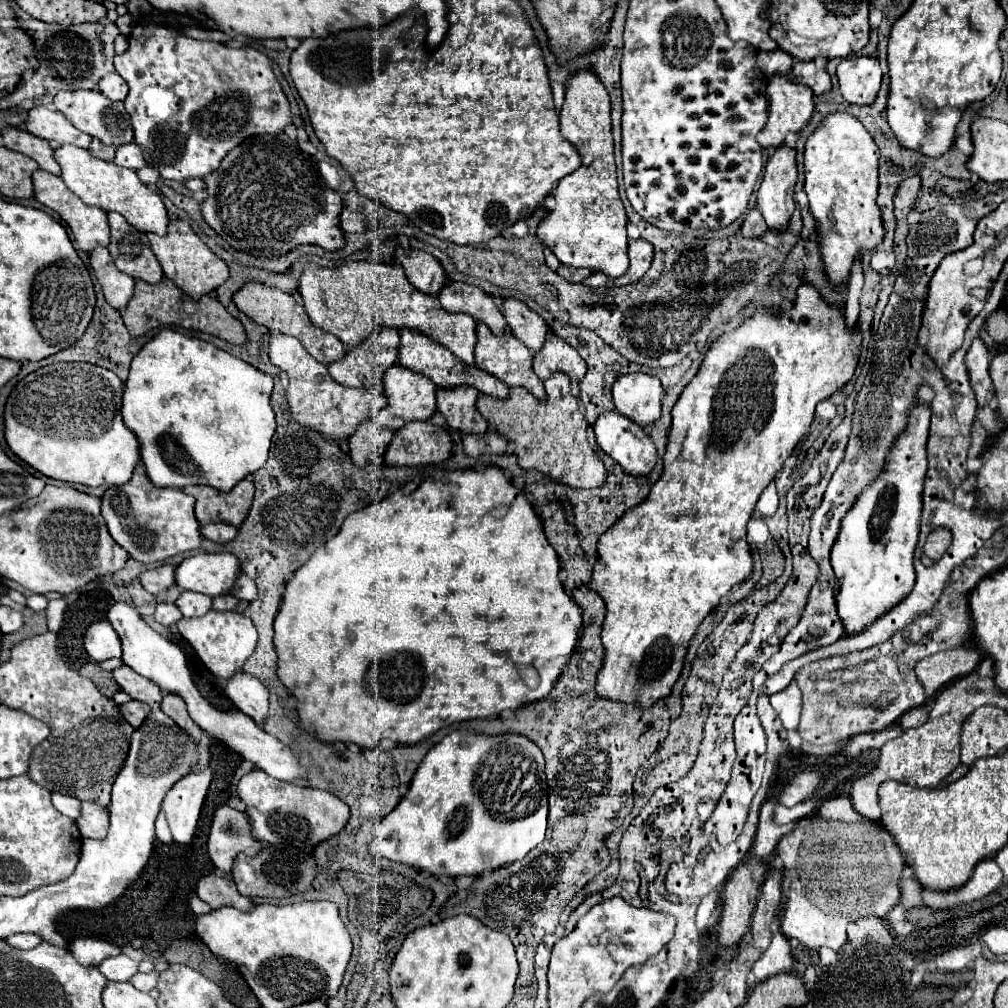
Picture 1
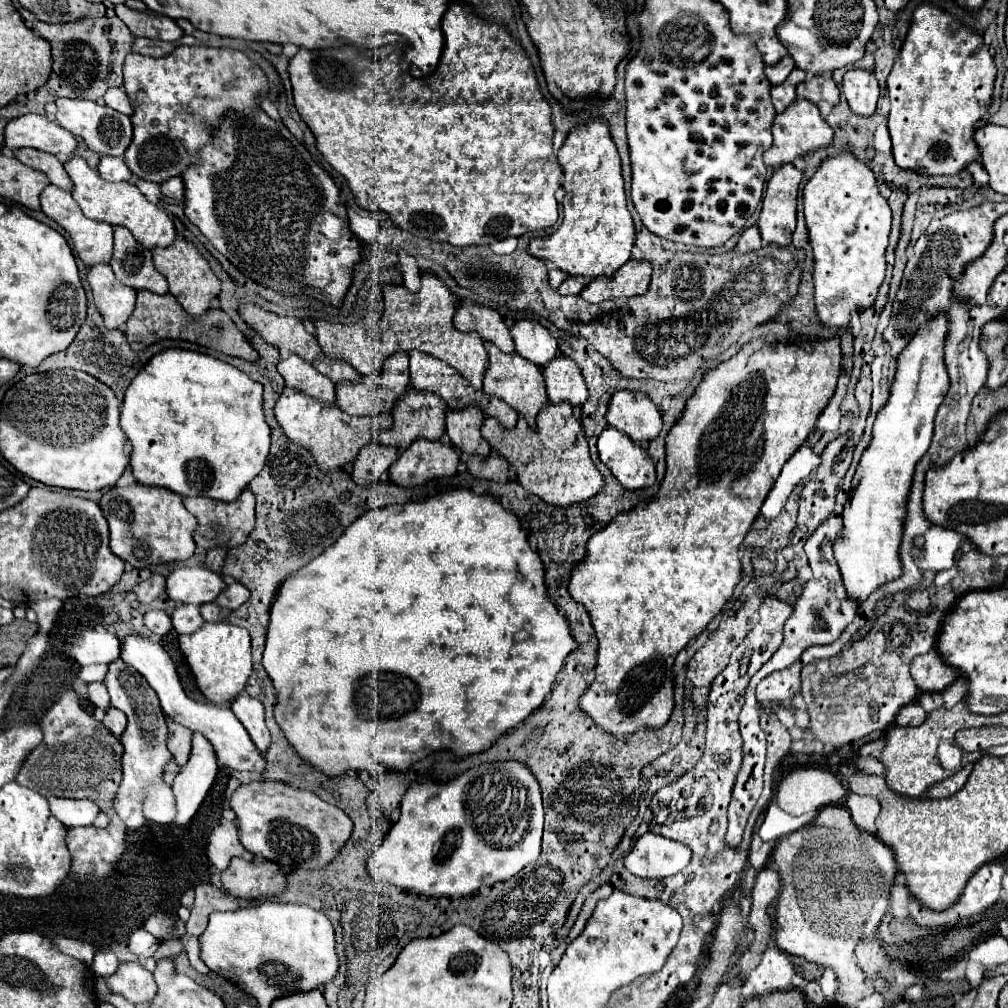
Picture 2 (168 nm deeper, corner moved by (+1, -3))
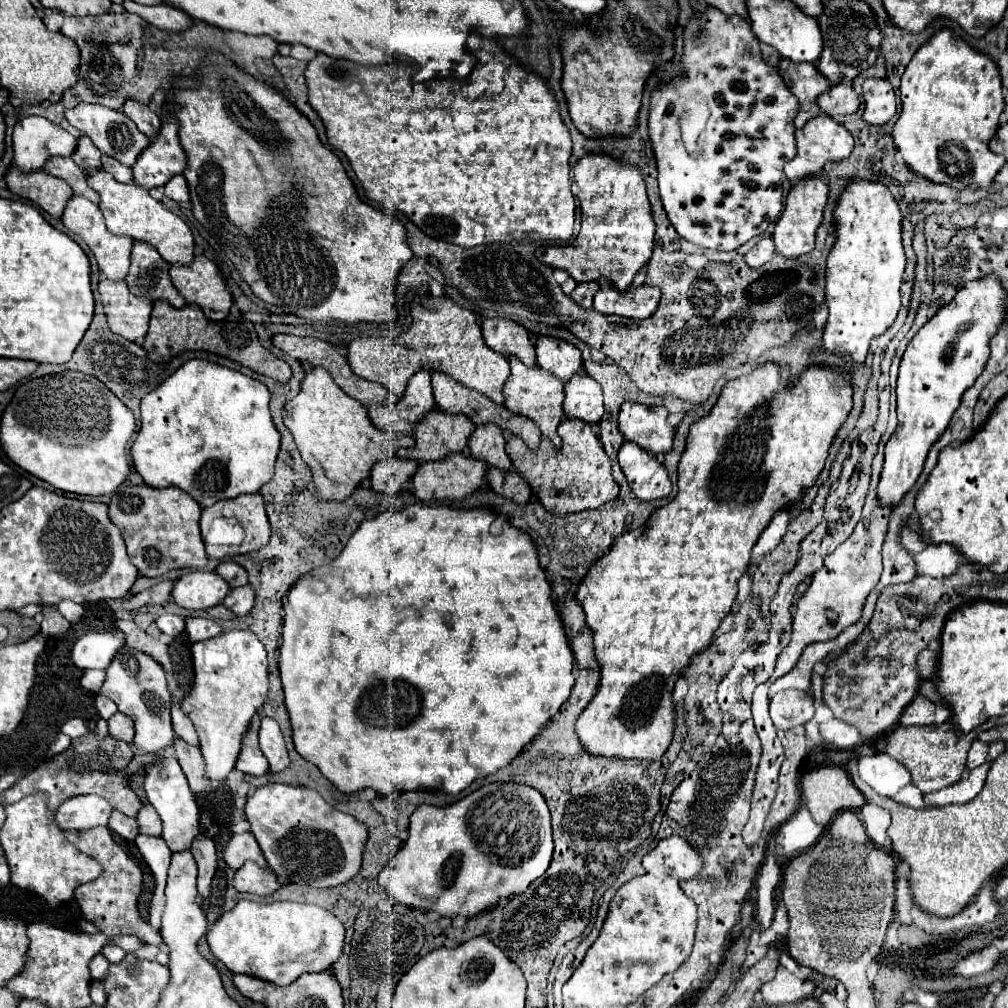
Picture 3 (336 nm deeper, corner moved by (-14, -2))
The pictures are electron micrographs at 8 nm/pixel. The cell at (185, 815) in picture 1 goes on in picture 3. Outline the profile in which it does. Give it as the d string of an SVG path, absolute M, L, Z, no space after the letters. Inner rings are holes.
M233 629L219 633L213 639L197 641L193 645L193 665L195 683L191 693L185 695L183 711L187 711L197 729L201 755L205 759L205 773L215 789L223 785L235 767L241 749L241 737L247 731L251 717L267 699L267 651L253 631Z

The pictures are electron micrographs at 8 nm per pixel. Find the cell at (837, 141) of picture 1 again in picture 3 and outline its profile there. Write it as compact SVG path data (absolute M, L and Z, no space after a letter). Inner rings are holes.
M851 177L843 187L839 201L833 209L835 221L835 243L827 257L827 287L825 301L829 305L829 319L823 333L823 345L829 353L851 357L863 363L869 351L869 341L881 335L897 317L901 309L901 277L905 271L905 253L901 245L901 211L891 191L879 181L867 181Z

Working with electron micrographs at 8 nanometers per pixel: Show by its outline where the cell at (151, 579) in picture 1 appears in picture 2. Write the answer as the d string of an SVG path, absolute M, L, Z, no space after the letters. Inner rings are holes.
M152 574L148 580L144 580L138 586L134 586L132 592L136 594L138 602L148 604L148 602L156 600L164 592L164 588L166 588L166 578L162 574Z

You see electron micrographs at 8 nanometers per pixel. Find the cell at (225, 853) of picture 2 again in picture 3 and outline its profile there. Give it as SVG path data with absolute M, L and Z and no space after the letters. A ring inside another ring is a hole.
M253 833L233 835L223 849L223 859L233 869L239 869L247 859L255 861L259 867L267 867L267 861L265 861Z

